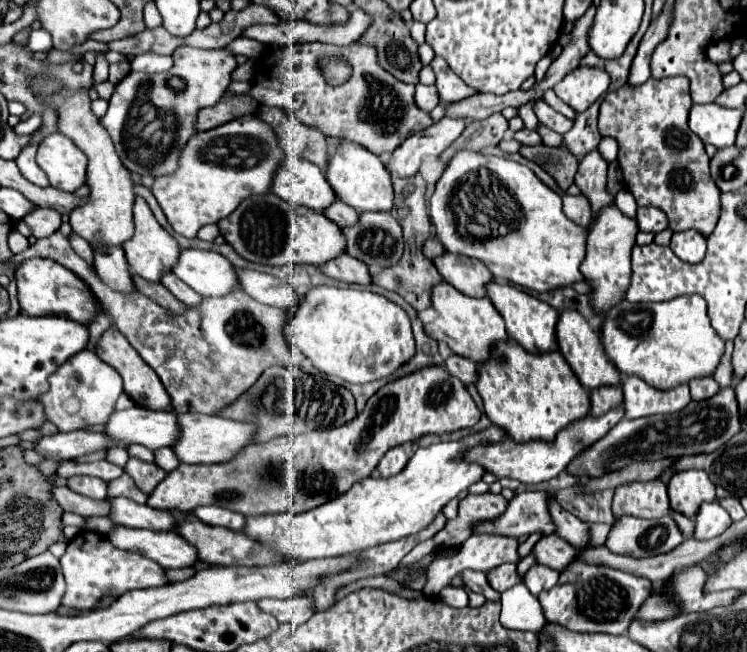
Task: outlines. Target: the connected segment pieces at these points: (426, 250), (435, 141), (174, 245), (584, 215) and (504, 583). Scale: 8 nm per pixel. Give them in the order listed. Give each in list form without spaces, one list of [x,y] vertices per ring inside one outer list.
[[[430,236],[424,244],[422,244],[422,254],[426,258],[432,258],[432,256],[440,256],[440,252],[444,254],[444,246],[440,244],[440,240],[436,236]]]
[[[442,118],[440,122],[432,124],[430,128],[424,128],[422,132],[412,134],[400,148],[394,150],[392,162],[386,168],[390,174],[396,174],[398,178],[412,178],[416,176],[420,168],[420,160],[426,154],[440,156],[464,130],[464,120],[452,120]]]
[[[136,198],[134,202],[134,222],[136,222],[136,232],[132,236],[132,240],[128,240],[124,244],[124,252],[128,258],[128,264],[132,268],[132,274],[148,280],[148,282],[160,282],[160,278],[164,276],[164,272],[172,270],[176,266],[176,256],[180,254],[178,242],[156,222],[152,210],[148,208],[144,198]]]
[[[564,194],[564,214],[580,226],[588,226],[592,216],[590,216],[590,204],[588,200],[580,194],[580,196],[570,196],[568,198],[568,206],[566,206],[566,194]]]
[[[502,564],[502,566],[494,568],[492,572],[488,572],[486,576],[488,576],[488,582],[492,584],[492,588],[498,592],[506,592],[512,586],[522,582],[522,576],[518,574],[516,564]]]

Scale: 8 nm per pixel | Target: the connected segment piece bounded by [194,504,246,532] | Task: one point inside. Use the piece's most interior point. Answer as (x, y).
(214, 515)

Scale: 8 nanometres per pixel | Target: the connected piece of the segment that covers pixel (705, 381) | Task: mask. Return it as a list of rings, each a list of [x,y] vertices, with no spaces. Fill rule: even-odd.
[[[698,378],[690,382],[690,392],[692,392],[692,400],[708,400],[712,398],[716,392],[720,390],[720,386],[716,384],[714,378]]]

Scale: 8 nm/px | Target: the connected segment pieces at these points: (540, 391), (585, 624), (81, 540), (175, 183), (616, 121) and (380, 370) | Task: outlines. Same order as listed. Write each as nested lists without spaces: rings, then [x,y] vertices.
[[[500,340],[492,346],[490,358],[478,366],[476,390],[484,400],[484,412],[490,422],[508,430],[508,436],[516,442],[554,440],[560,428],[590,412],[590,394],[560,350],[532,354],[514,340]]]
[[[574,562],[568,572],[562,572],[560,584],[544,590],[538,600],[544,608],[544,616],[550,622],[556,622],[572,632],[624,634],[632,622],[632,616],[638,612],[652,588],[654,584],[648,578],[614,570],[606,564]]]
[[[82,530],[74,540],[70,540],[60,564],[66,578],[62,606],[72,610],[96,610],[104,596],[118,598],[136,588],[158,588],[160,584],[168,584],[166,572],[156,562],[144,558],[142,554],[120,550],[112,546],[104,534],[92,530]]]
[[[244,116],[208,132],[196,132],[184,146],[176,172],[154,178],[150,190],[172,228],[186,238],[194,238],[202,226],[230,216],[244,198],[266,194],[284,156],[272,128],[256,116]]]
[[[676,76],[668,80],[648,78],[640,86],[624,84],[616,92],[608,92],[600,104],[598,130],[602,136],[610,136],[618,142],[618,164],[622,170],[624,186],[632,192],[638,206],[660,208],[668,216],[668,228],[672,232],[698,230],[708,236],[716,228],[720,216],[720,190],[710,178],[708,164],[710,158],[704,152],[700,138],[688,128],[688,112],[692,108],[688,78]]]
[[[312,288],[286,324],[286,336],[320,372],[338,376],[350,384],[368,384],[386,378],[416,354],[406,312],[398,304],[368,290]]]

